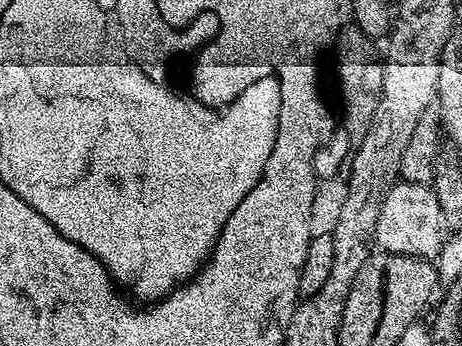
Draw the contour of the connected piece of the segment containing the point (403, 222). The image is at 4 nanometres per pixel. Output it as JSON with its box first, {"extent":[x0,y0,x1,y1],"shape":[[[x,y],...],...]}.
{"extent":[375,182,446,260],"shape":[[[398,182],[388,191],[386,202],[382,202],[382,214],[378,214],[375,238],[383,251],[432,260],[439,255],[445,239],[446,225],[440,216],[438,198],[429,185]]]}

